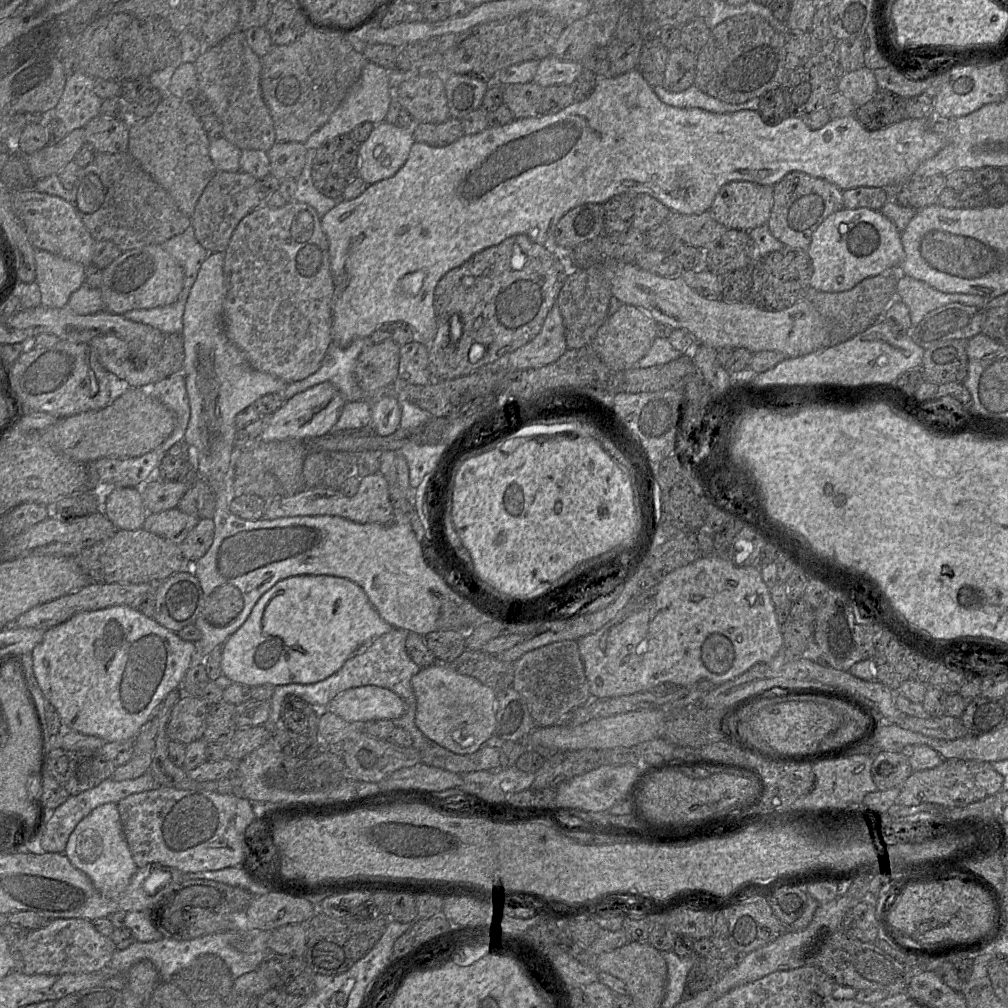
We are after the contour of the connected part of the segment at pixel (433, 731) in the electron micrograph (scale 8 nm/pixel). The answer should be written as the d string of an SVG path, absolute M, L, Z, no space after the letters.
M448 665L423 667L411 679L416 698L415 724L430 740L460 755L476 752L494 735L496 692L474 677L455 672Z

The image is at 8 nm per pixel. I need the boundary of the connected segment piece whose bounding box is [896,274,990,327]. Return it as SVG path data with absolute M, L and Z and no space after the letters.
M899 274L897 279L896 297L908 307L912 327L915 327L930 311L949 303L958 302L985 308L990 300L976 294L944 293L904 274Z

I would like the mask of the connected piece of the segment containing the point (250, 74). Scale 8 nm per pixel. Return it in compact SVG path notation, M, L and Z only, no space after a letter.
M236 30L219 44L203 50L194 63L200 95L211 103L222 123L222 137L240 150L268 151L276 142L273 120L261 92L261 58L250 48L244 31Z

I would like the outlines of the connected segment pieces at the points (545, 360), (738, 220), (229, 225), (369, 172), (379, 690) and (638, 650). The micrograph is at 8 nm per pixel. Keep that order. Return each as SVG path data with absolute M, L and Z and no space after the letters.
M556 302L549 311L541 331L533 340L477 370L516 371L539 368L557 361L567 350L563 318Z
M732 181L718 191L709 211L727 229L750 231L767 225L772 206L772 186Z
M217 171L200 196L191 225L197 241L210 252L225 252L240 221L263 204L259 196L259 180L249 173Z
M386 121L374 124L369 137L359 145L358 176L368 185L392 177L405 164L414 142L411 129L399 128Z
M374 685L347 689L325 708L342 719L363 724L370 720L396 720L406 711L405 702L393 691Z
M718 555L702 557L675 569L654 587L633 596L618 614L599 630L578 639L577 642L592 698L631 695L652 689L661 683L691 686L701 680L707 680L715 686L719 686L740 676L758 663L772 661L782 651L783 647L783 637L776 617L776 608L770 596L770 589L762 579L760 569L756 566L736 566L728 558Z

